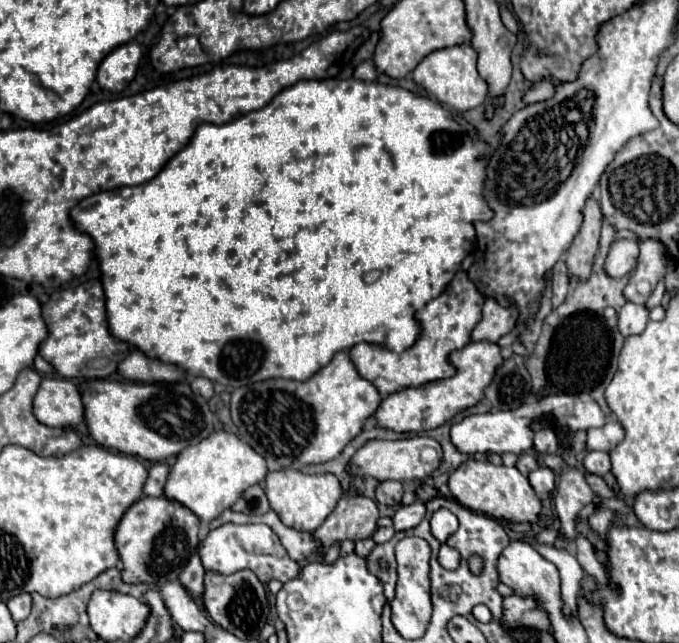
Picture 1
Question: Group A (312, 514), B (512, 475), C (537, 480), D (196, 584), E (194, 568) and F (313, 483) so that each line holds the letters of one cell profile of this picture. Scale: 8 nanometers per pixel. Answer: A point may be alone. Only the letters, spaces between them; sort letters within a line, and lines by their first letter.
A F
B
C
D E

